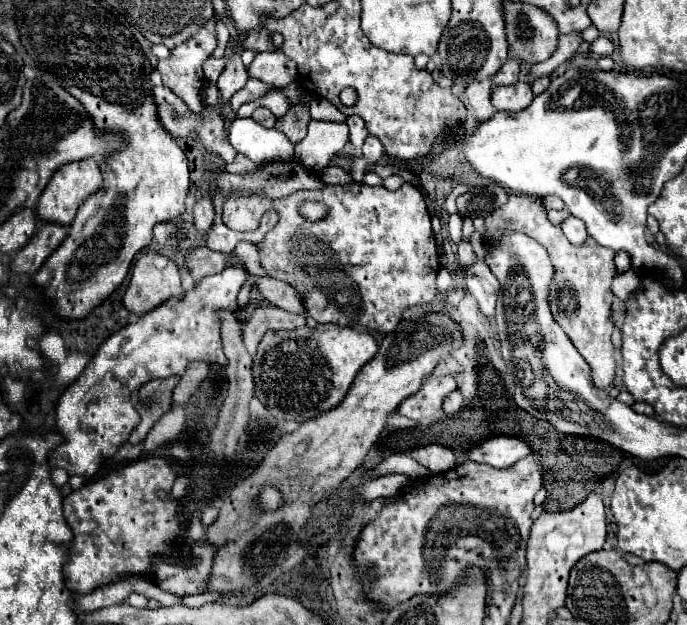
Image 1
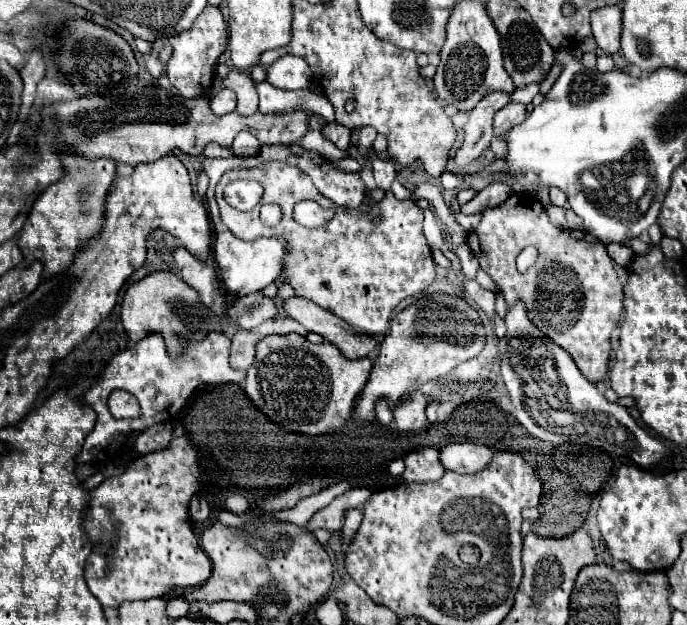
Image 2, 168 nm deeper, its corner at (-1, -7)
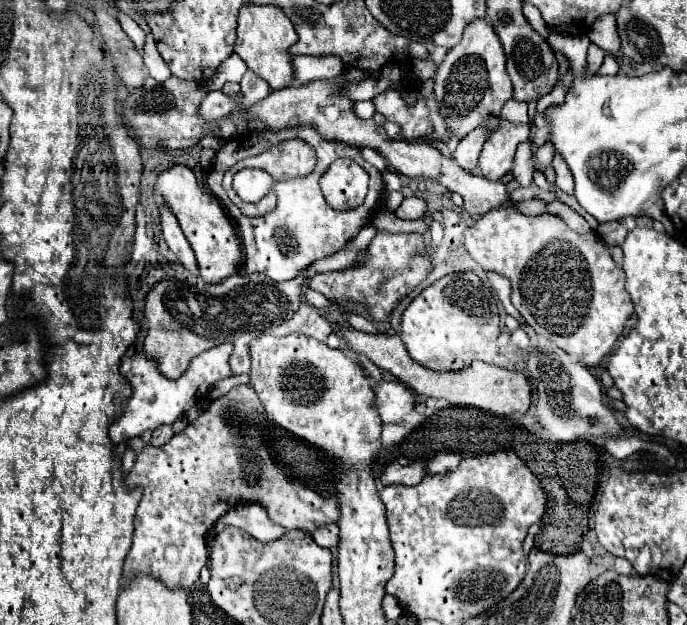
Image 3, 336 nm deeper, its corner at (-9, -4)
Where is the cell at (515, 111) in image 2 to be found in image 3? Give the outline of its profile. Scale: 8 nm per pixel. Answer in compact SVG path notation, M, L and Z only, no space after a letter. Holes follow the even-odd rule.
M501 120L495 134L485 142L483 152L479 156L481 174L489 180L499 180L511 170L513 154L519 142L529 138L529 124L513 124L509 120Z

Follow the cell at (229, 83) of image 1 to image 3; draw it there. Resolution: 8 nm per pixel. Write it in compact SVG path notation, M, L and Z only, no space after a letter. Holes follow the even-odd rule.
M209 92L209 96L201 104L201 116L205 116L205 120L215 120L215 118L227 116L241 102L243 102L241 92L237 96L227 96L223 92Z

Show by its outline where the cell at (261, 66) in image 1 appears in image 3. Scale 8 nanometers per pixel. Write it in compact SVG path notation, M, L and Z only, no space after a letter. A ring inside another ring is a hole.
M293 56L293 72L297 84L307 84L313 80L333 80L343 70L343 62L337 56Z

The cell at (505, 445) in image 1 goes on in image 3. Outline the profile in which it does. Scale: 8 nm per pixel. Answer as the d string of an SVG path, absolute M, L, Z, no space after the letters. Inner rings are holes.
M439 452L429 462L429 474L443 474L449 470L455 470L461 464L463 456L459 452Z

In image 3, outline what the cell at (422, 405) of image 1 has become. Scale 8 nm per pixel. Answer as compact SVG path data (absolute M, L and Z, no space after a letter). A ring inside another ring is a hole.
M381 382L375 386L375 400L383 422L401 424L403 416L415 410L415 394L403 382Z

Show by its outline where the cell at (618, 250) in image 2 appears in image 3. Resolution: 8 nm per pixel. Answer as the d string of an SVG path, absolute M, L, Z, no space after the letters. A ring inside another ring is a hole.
M621 222L615 224L599 224L599 236L605 240L607 246L621 246L627 238L627 228Z

